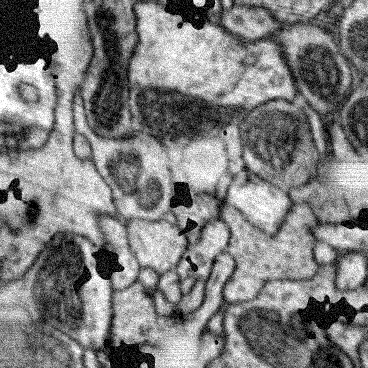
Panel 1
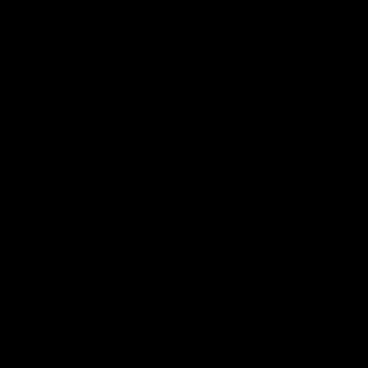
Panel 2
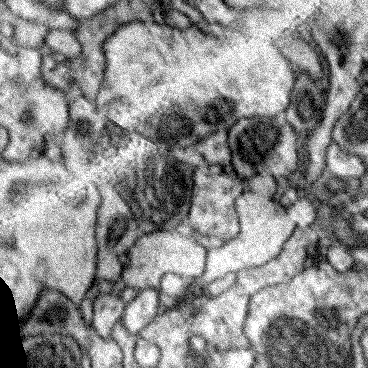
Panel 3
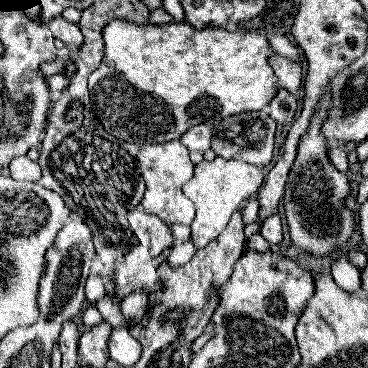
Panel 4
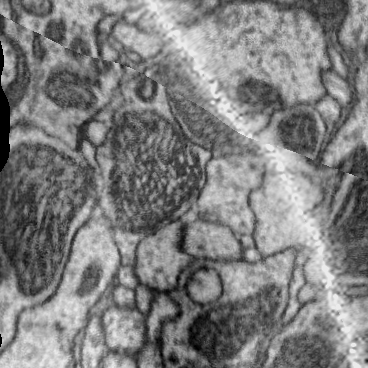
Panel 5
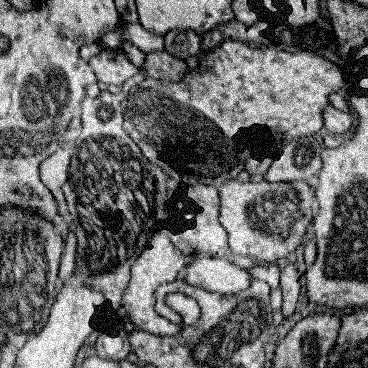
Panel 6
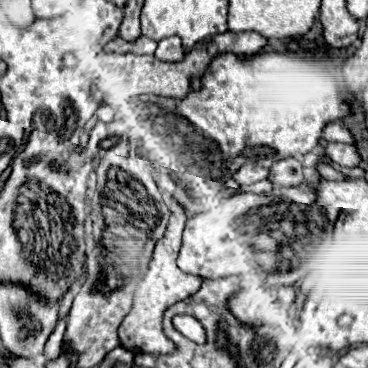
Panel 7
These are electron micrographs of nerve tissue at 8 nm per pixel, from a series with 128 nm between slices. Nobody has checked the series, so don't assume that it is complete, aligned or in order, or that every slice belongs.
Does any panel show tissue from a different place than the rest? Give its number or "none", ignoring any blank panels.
none

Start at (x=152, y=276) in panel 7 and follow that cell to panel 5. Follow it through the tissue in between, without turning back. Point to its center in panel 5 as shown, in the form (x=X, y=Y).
(x=158, y=261)

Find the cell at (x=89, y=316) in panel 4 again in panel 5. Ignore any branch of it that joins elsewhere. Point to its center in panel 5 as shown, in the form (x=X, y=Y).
(x=124, y=296)

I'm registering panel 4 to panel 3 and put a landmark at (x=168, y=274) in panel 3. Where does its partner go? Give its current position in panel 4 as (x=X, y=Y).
(x=132, y=293)

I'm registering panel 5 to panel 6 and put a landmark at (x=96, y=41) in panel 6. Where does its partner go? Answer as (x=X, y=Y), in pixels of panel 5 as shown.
(x=130, y=10)

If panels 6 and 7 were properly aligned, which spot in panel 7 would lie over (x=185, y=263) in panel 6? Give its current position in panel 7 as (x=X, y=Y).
(x=202, y=289)

